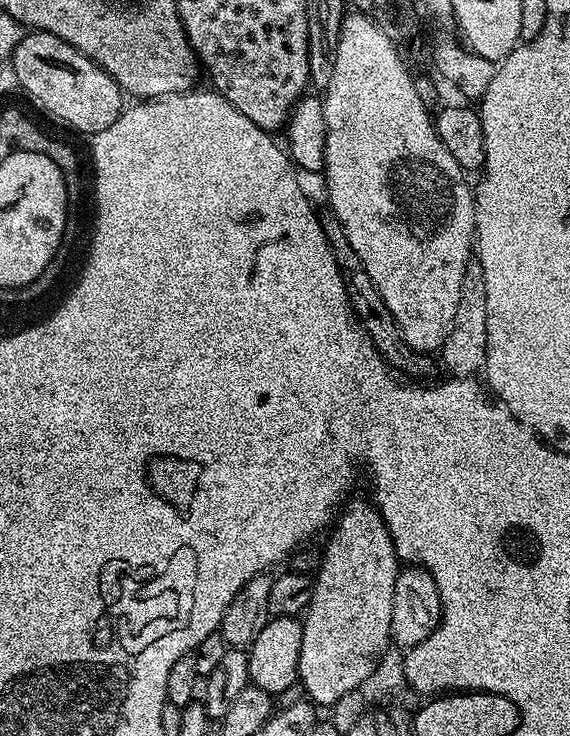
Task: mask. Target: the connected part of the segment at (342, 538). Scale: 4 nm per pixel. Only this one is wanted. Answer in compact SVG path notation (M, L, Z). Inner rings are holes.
M365 500L354 501L339 513L320 560L320 573L314 576L312 600L302 616L304 629L298 684L303 695L317 706L334 705L344 694L360 689L392 644L390 614L394 610L394 582L402 564L380 511L375 503Z

